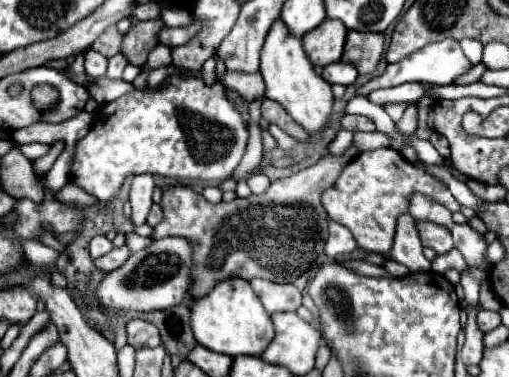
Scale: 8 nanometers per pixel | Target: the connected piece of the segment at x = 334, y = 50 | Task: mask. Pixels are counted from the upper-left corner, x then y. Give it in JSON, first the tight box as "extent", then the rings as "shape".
{"extent":[303,18,347,70],"shape":[[[325,18],[315,30],[303,36],[305,52],[317,70],[321,70],[323,66],[331,62],[341,60],[345,36],[347,36],[345,24],[341,24],[339,20],[329,20],[329,18]]]}

